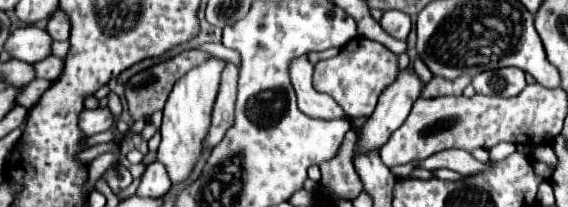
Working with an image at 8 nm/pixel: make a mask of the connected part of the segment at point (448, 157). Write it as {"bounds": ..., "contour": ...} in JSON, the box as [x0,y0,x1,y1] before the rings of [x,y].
{"bounds":[416,149,490,175],"contour":[[[446,149],[440,151],[436,155],[432,155],[430,159],[420,161],[416,167],[420,169],[428,169],[428,171],[436,171],[436,169],[452,169],[460,175],[478,175],[484,173],[490,165],[488,163],[480,163],[476,161],[468,151],[460,151],[460,149]]]}

